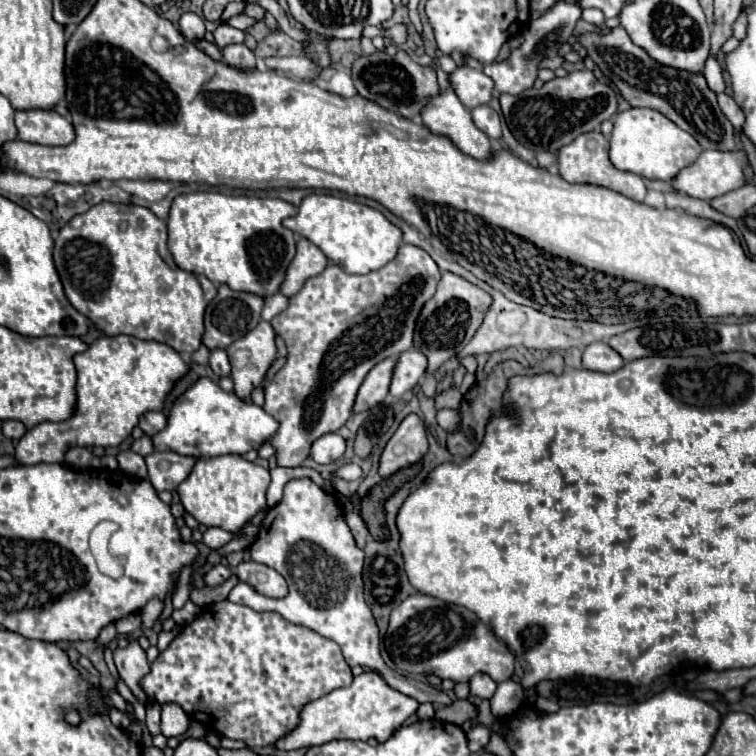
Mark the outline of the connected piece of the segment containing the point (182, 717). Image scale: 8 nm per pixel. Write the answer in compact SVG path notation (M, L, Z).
M164 704L162 706L162 734L166 738L180 736L188 728L188 714L178 704Z

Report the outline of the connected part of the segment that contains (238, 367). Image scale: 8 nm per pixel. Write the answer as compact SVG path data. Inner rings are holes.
M260 320L260 324L238 338L228 348L228 358L232 364L234 394L240 400L250 400L256 388L264 386L264 376L278 356L276 334L270 322Z

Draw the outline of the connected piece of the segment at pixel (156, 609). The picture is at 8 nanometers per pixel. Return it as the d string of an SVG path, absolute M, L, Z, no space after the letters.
M150 600L144 608L142 608L142 628L152 628L154 622L158 620L158 614L162 612L162 602L160 600Z

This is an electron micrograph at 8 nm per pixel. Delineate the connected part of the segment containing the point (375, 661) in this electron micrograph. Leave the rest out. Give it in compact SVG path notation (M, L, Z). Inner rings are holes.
M310 478L290 480L284 486L284 498L268 510L258 536L250 546L254 562L266 564L280 572L288 582L288 596L282 600L254 594L254 588L238 582L228 600L244 604L258 612L278 612L284 620L306 626L312 632L334 640L348 662L348 666L362 666L376 670L398 692L416 698L418 702L442 702L450 704L446 692L432 688L426 682L408 678L400 672L392 672L380 656L380 636L374 616L364 600L362 562L364 550L356 546L356 540L342 516L338 500L316 486ZM270 600L270 602L268 602Z

